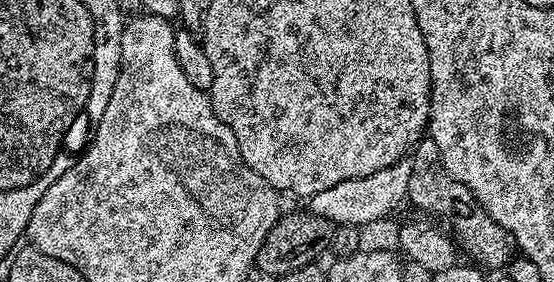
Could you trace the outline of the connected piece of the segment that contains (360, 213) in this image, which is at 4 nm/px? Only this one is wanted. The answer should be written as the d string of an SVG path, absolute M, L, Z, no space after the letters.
M408 159L397 161L383 171L375 171L375 175L367 175L359 179L347 179L343 183L335 183L335 187L327 187L327 191L319 191L308 198L308 212L325 217L334 226L369 225L380 217L385 217L400 201L407 198L407 182L411 179L411 163Z

